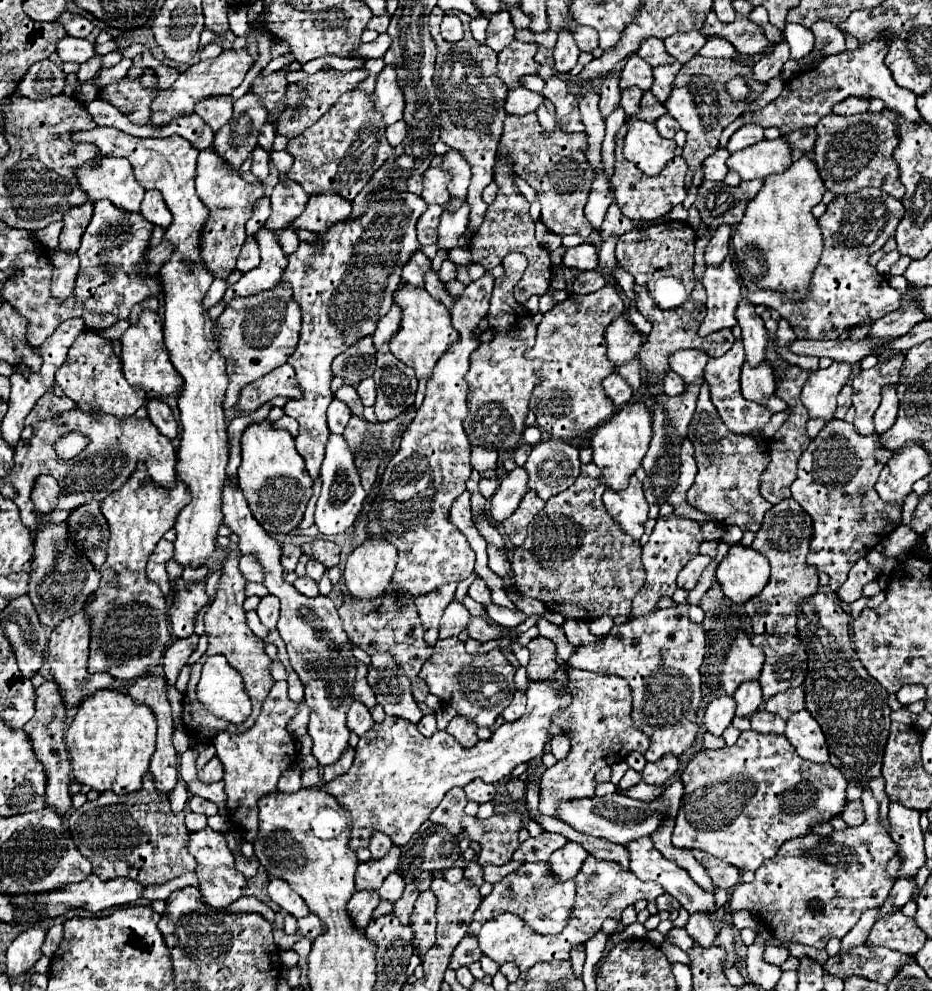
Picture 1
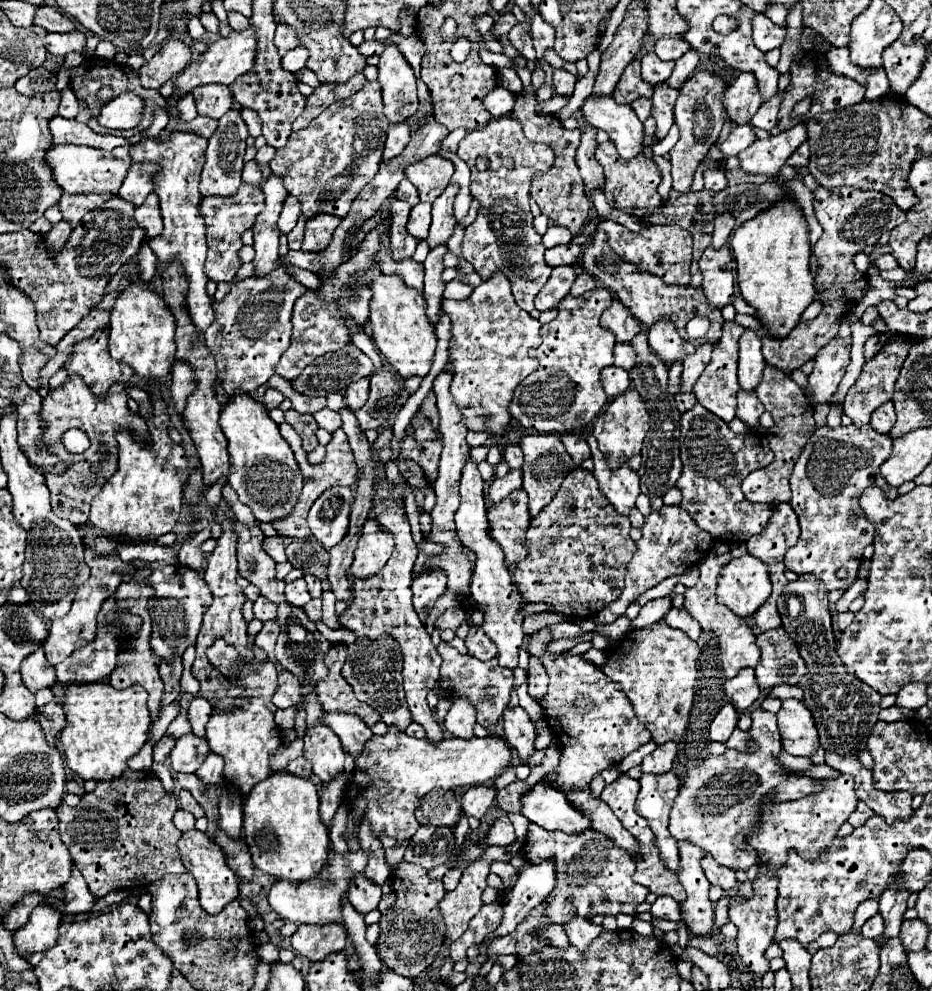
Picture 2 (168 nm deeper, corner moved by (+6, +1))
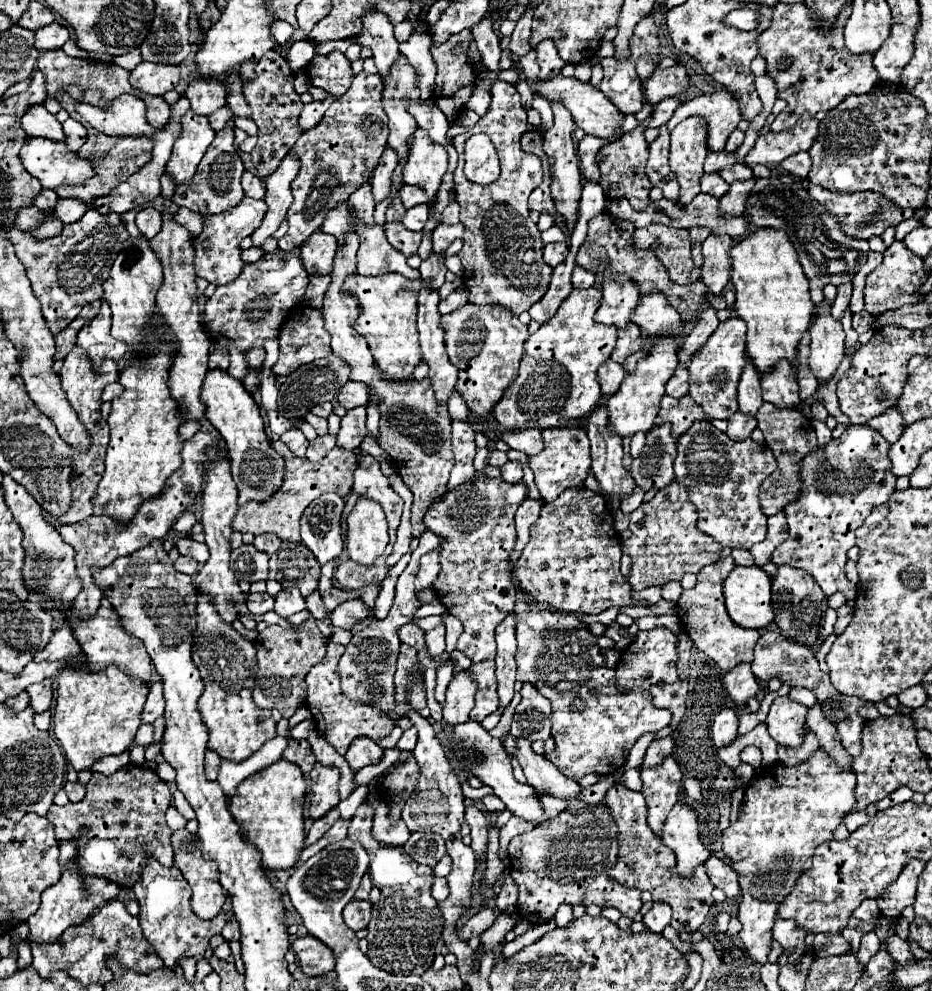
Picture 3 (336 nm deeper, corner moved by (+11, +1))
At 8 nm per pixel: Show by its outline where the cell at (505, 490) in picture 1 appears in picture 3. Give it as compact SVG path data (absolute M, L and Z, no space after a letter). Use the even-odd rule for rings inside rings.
M507 461L503 467L501 467L501 477L507 481L507 483L519 483L523 479L523 465L519 461Z

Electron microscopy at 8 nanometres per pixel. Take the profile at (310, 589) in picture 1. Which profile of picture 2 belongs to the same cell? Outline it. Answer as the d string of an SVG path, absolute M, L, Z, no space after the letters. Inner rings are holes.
M296 579L296 581L286 583L286 599L296 607L304 607L312 599L308 589L306 589L306 581L304 579Z

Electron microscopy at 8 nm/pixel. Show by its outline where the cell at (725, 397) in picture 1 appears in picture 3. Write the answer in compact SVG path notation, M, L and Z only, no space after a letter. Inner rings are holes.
M739 317L721 321L707 343L691 357L689 395L701 405L709 419L729 419L737 411L737 385L745 359L745 323Z

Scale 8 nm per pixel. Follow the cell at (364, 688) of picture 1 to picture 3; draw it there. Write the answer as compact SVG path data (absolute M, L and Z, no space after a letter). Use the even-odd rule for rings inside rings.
M329 641L327 649L329 649L327 661L323 661L323 665L315 665L315 669L311 669L311 673L307 675L307 707L313 715L317 731L335 747L335 751L339 755L345 755L355 737L365 735L365 737L377 741L381 737L387 737L393 731L395 723L387 715L383 715L379 709L365 705L365 703L355 703L341 691L337 663L339 663L345 647Z

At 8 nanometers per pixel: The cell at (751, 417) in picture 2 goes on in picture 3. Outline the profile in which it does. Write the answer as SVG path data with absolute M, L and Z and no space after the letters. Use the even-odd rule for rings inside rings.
M735 413L729 419L729 427L727 427L727 437L731 437L731 441L743 441L751 435L751 431L757 427L755 417L747 417L745 413Z

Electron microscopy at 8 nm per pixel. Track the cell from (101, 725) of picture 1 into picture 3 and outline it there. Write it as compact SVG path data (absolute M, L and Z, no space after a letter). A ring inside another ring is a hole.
M109 665L101 673L91 673L81 667L61 669L57 677L57 707L53 733L61 741L65 757L75 771L89 769L105 755L123 753L133 745L141 725L141 711L149 693L149 685L139 677L125 675L117 665Z

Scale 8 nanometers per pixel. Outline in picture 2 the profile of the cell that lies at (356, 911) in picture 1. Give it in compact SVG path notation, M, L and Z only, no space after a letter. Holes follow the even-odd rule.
M340 921L324 925L298 925L298 931L290 937L296 953L308 957L310 961L322 961L328 953L346 949L348 933L346 925Z

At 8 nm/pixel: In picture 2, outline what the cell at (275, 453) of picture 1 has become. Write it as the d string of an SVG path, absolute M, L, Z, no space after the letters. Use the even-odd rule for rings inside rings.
M236 393L222 409L220 427L228 439L230 475L228 483L248 505L258 523L276 523L284 519L296 505L302 493L302 473L294 459L288 441L280 435L278 425L268 417L268 411L246 393Z

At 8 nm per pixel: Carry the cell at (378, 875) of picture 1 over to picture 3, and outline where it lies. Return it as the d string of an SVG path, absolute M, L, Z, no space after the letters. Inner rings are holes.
M353 899L351 905L347 905L347 909L343 909L343 921L353 931L365 929L369 919L371 919L371 903L367 903L367 901Z

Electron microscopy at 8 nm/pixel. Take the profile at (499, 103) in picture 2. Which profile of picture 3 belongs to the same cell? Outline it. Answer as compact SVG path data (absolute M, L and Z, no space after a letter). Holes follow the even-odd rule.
M475 87L475 91L473 91L471 99L467 101L465 109L475 111L479 117L483 117L483 115L487 113L487 109L489 109L489 103L491 103L489 91L487 91L487 89L481 89L481 87Z

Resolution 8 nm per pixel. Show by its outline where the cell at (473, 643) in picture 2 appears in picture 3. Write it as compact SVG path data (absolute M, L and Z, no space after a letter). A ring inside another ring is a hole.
M477 477L471 483L459 485L453 491L447 491L439 501L435 501L427 515L425 515L425 527L433 531L435 535L443 537L441 547L441 571L433 583L433 591L437 599L447 607L451 615L455 615L463 623L463 633L457 641L457 649L463 651L473 663L487 661L495 657L495 627L513 611L515 605L515 587L511 585L509 573L507 573L507 559L511 555L511 549L515 547L515 511L528 496L525 483L507 483L501 477L489 479L489 477Z

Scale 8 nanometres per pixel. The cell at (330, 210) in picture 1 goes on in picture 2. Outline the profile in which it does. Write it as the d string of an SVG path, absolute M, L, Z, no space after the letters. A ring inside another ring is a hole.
M318 213L316 217L306 221L306 233L304 233L304 251L322 251L328 247L334 229L340 225L340 217L330 213Z

